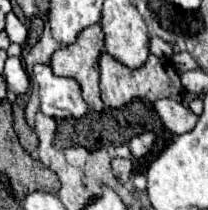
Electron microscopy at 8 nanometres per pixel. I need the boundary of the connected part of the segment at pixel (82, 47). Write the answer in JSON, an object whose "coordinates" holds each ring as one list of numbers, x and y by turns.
{"coordinates":[[94,24,80,32,78,40,70,46,64,46,52,56,52,72,56,76,74,78,82,86,82,96,90,110,102,112,100,88,98,88,98,58,104,50,102,26]]}

